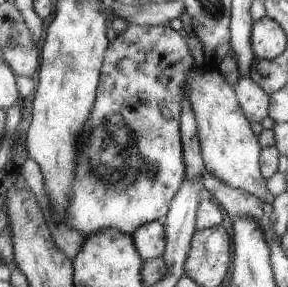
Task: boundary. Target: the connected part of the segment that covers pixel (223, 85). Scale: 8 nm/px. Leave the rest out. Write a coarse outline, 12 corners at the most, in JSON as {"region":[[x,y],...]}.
{"region":[[216,66],[190,102],[207,171],[264,199],[258,135]]}

